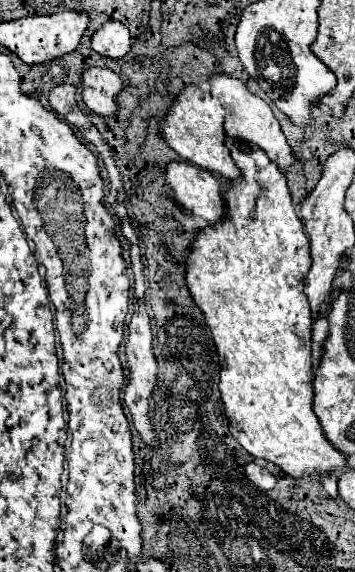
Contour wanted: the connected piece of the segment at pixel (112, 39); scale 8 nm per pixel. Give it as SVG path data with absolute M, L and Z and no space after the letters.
M109 21L97 29L91 39L91 47L103 57L123 59L131 51L131 33L123 23Z

